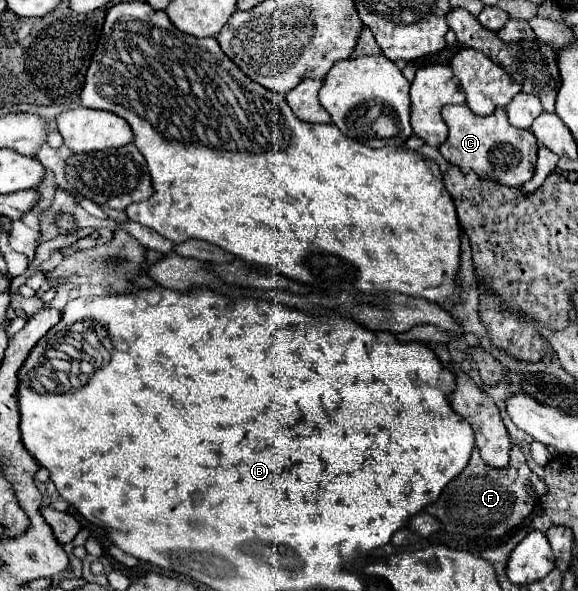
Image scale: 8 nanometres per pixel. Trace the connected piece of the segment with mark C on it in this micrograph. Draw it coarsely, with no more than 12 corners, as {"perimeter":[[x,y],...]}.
{"perimeter":[[445,105],[439,147],[463,173],[509,187],[533,177],[537,139],[503,109]]}

